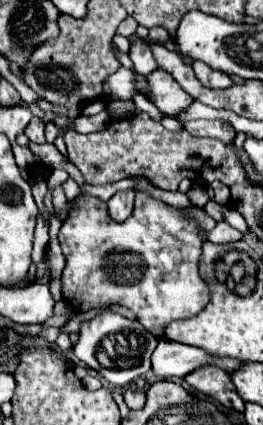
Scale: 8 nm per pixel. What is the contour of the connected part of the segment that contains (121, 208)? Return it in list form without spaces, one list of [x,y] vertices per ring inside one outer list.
[[[122,191],[108,201],[108,213],[114,221],[122,223],[132,215],[132,205],[134,205],[134,191]]]

